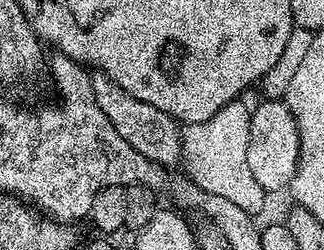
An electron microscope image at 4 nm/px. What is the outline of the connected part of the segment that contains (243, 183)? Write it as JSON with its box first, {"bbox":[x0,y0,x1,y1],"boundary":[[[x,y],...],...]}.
{"bbox":[181,100,266,212],"boundary":[[[232,100],[226,106],[218,110],[214,117],[208,118],[206,122],[187,124],[181,129],[181,161],[183,168],[190,173],[189,181],[199,186],[203,192],[218,194],[227,198],[236,206],[241,206],[249,212],[255,209],[266,199],[264,190],[254,179],[246,159],[246,149],[249,146],[249,126],[251,118],[251,107],[244,104],[245,101]]]}

